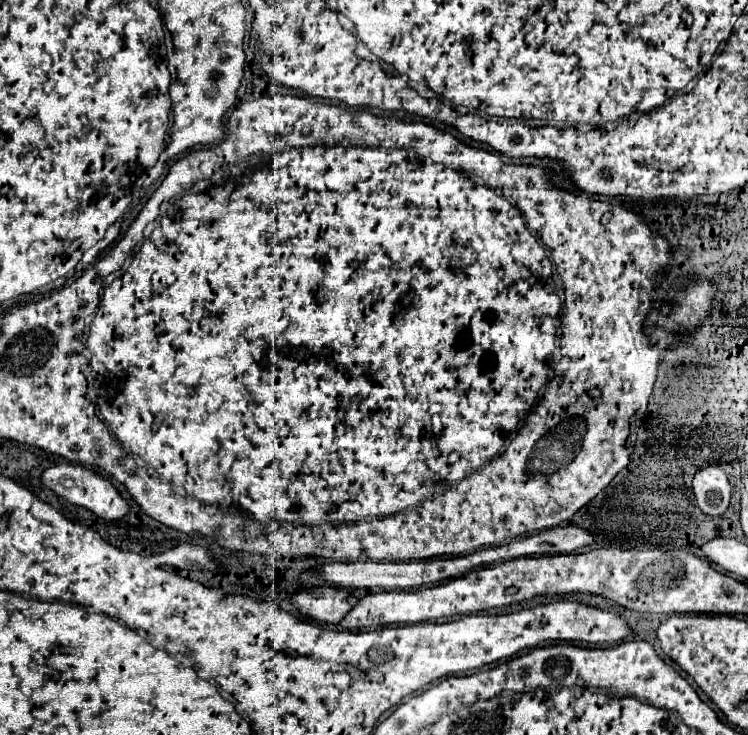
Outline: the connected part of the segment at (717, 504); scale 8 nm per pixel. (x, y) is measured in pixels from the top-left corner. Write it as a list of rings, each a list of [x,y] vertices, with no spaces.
[[[704,466],[692,480],[692,492],[704,514],[720,516],[730,504],[732,486],[720,466]]]

